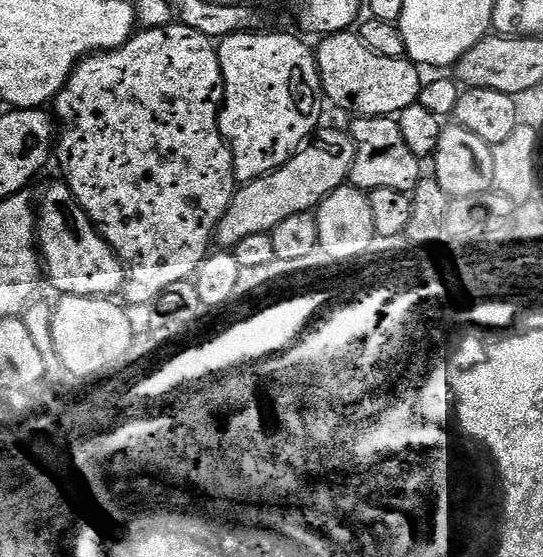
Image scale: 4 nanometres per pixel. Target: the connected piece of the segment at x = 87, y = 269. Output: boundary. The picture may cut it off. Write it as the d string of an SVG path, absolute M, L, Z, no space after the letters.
M58 180L55 186L48 187L42 202L40 198L37 203L36 245L44 263L45 277L50 277L59 295L110 298L125 287L125 266L106 239L98 233L65 181Z

